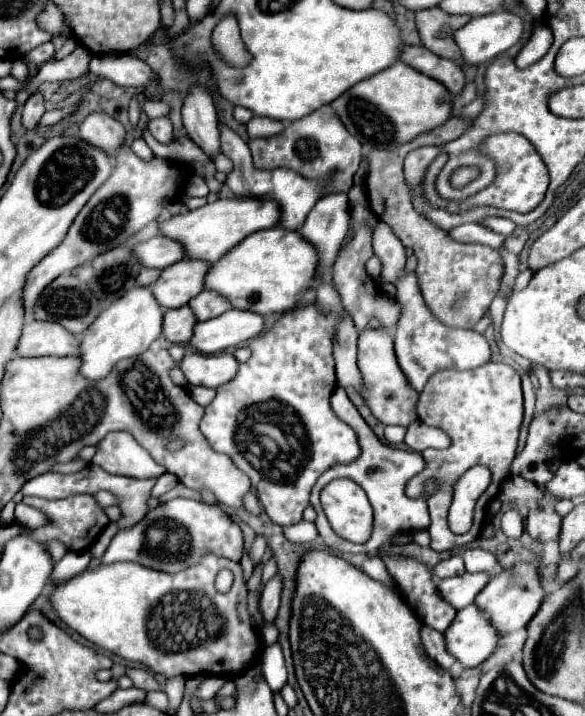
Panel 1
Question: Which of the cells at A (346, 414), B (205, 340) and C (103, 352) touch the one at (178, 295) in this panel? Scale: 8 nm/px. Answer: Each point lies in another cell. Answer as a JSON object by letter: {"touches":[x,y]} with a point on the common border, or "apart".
{"A":"apart","B":"apart","C":{"touches":[156,299]}}

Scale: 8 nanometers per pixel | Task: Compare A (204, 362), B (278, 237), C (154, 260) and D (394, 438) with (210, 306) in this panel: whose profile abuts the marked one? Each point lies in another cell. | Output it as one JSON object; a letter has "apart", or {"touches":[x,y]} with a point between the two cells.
{"A":"apart","B":{"touches":[220,294]},"C":"apart","D":"apart"}

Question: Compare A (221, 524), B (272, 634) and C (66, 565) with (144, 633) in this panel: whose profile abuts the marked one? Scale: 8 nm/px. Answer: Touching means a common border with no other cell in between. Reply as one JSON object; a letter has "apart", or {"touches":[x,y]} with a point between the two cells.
{"A":{"touches":[169,572]},"B":{"touches":[261,639]},"C":{"touches":[68,578]}}

